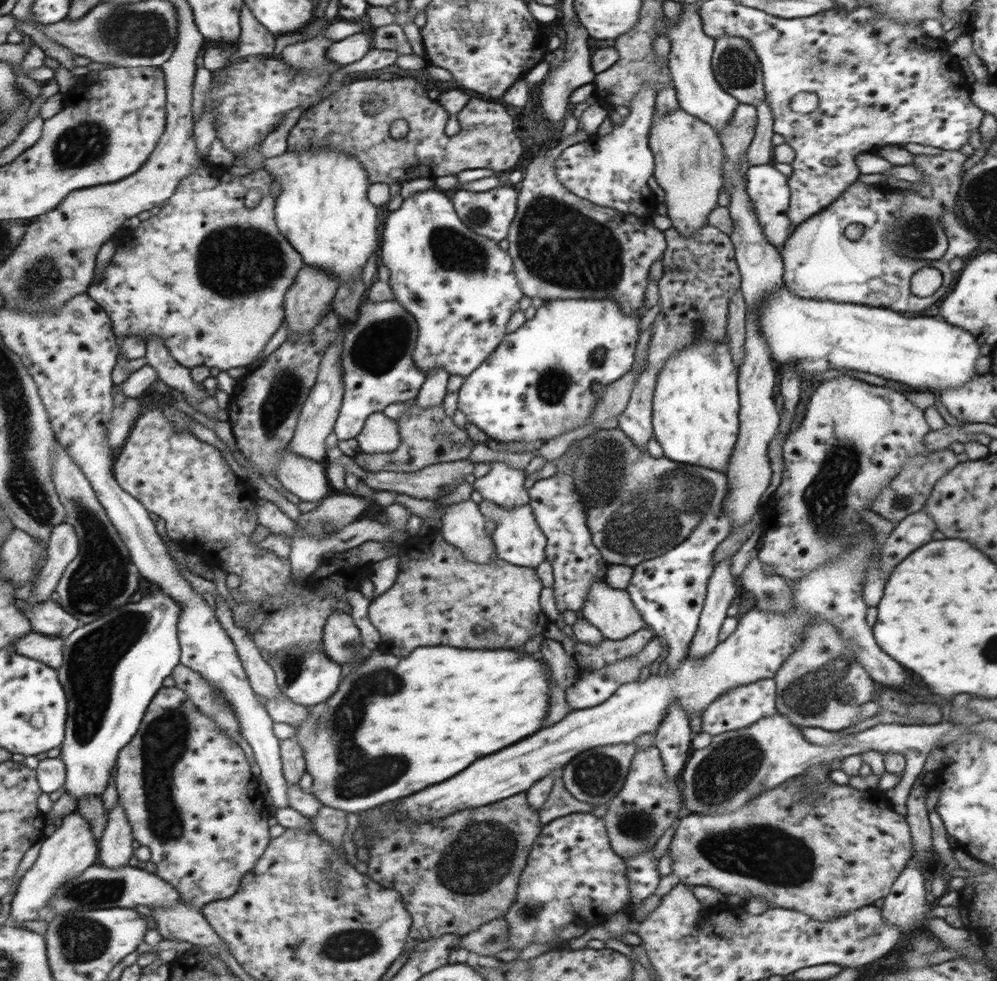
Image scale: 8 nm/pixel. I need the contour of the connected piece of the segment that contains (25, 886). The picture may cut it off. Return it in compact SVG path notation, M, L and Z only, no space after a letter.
M77 811L70 812L62 818L62 825L50 836L42 840L40 855L30 871L22 876L18 885L18 892L13 896L13 904L9 912L14 926L24 926L24 922L41 918L46 904L54 899L54 894L72 878L80 876L82 872L90 869L99 858L96 838L92 838L92 822Z

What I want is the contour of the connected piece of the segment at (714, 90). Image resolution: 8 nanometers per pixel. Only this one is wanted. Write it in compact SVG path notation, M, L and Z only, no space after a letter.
M682 3L684 12L678 22L669 22L662 33L670 40L671 52L667 59L668 74L672 75L673 88L677 92L680 109L710 124L717 131L724 130L728 120L738 108L738 100L718 84L712 70L711 58L715 40L703 32L703 24L696 3Z

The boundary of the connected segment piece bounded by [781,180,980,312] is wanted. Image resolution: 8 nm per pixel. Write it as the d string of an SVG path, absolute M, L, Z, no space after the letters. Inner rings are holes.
M859 180L852 183L832 204L795 226L792 236L787 238L781 248L783 282L786 287L790 288L794 295L801 296L801 298L828 300L844 304L866 304L866 306L886 308L894 310L894 312L922 312L922 310L930 308L932 304L941 302L956 282L956 273L949 268L950 261L954 258L968 259L968 256L972 256L980 248L980 240L970 232L972 229L962 220L955 206L940 215L940 224L942 224L949 241L947 252L942 256L942 259L903 258L901 254L897 254L889 246L891 242L887 240L888 228L900 218L902 202L904 202L904 193L900 190L865 184ZM856 222L864 226L862 237L856 241L848 240L844 234L846 225ZM926 267L940 270L943 275L943 283L932 296L919 298L911 292L911 279L914 273Z

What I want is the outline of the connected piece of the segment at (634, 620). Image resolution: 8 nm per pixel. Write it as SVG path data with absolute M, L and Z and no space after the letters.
M602 580L590 584L582 613L610 640L624 640L646 626L628 591L612 588Z

